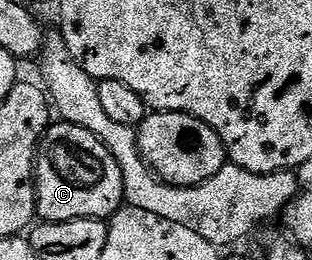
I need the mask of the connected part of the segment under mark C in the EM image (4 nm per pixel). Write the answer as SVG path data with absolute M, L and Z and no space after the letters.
M64 121L54 122L45 131L45 135L37 148L35 164L35 182L37 185L36 218L41 223L66 223L76 219L110 220L116 211L120 211L125 203L123 189L123 173L119 173L119 165L113 154L87 129L79 125L71 125Z

